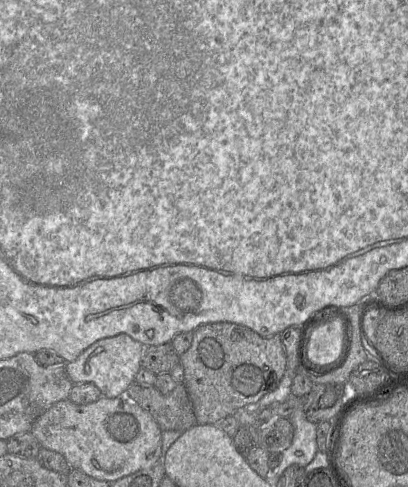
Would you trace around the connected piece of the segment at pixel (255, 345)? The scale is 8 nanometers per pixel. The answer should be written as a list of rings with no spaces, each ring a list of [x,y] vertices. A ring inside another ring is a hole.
[[[231,322],[203,324],[193,331],[191,346],[180,355],[184,386],[197,424],[215,424],[274,391],[286,370],[287,357],[279,334],[262,337]]]

